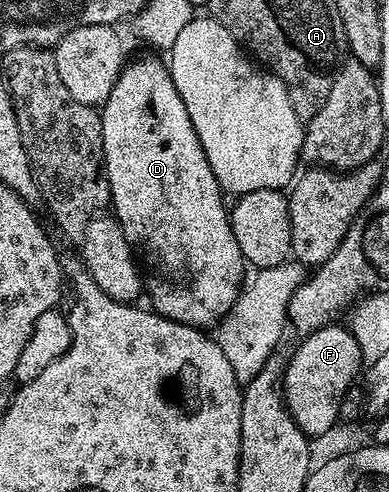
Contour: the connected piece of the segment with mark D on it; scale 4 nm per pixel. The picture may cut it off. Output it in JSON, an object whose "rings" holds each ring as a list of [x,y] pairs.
{"rings":[[[138,58],[135,62],[127,61],[122,71],[118,73],[116,84],[108,96],[108,100],[100,107],[102,115],[102,139],[104,140],[104,156],[102,161],[106,172],[106,179],[110,181],[110,206],[113,217],[117,218],[124,236],[129,240],[131,247],[139,255],[146,257],[150,270],[154,275],[148,278],[149,305],[154,313],[162,314],[173,322],[179,322],[185,326],[196,326],[199,328],[210,328],[225,318],[227,312],[234,306],[234,301],[244,289],[244,278],[242,273],[248,270],[247,263],[241,254],[240,246],[233,235],[233,228],[230,226],[230,214],[228,206],[222,203],[224,191],[218,185],[216,176],[208,164],[208,156],[204,156],[204,148],[196,136],[196,128],[188,116],[188,108],[184,108],[184,100],[180,100],[180,92],[176,92],[176,84],[170,75],[170,67],[165,61],[158,58]]]}

